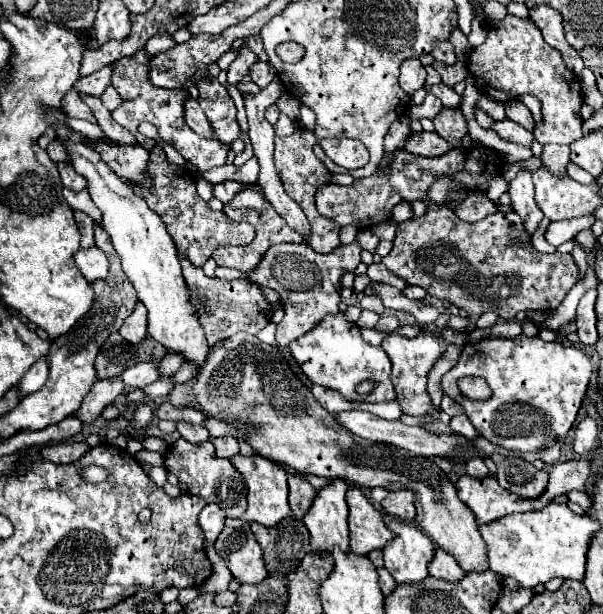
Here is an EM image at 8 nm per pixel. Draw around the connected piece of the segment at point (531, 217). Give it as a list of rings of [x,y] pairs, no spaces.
[[[520,170],[516,174],[516,178],[510,182],[508,194],[512,196],[512,208],[514,208],[514,212],[524,220],[524,226],[532,234],[538,228],[540,220],[544,218],[544,214],[536,206],[532,172],[530,170]]]

